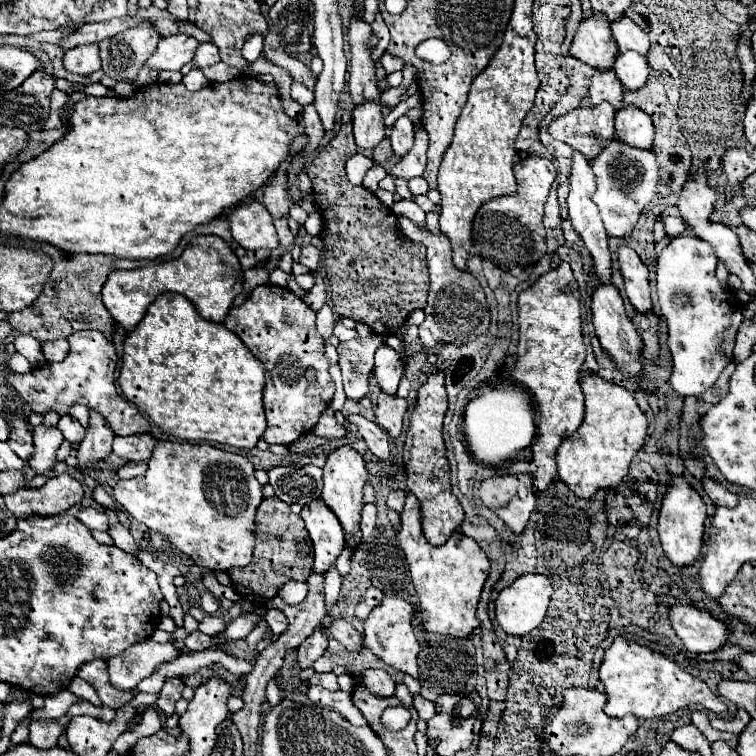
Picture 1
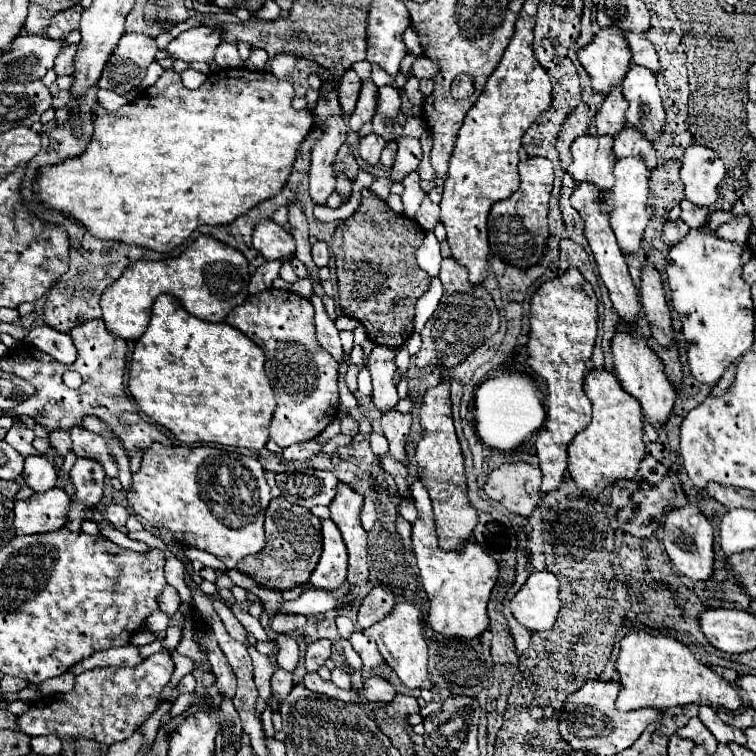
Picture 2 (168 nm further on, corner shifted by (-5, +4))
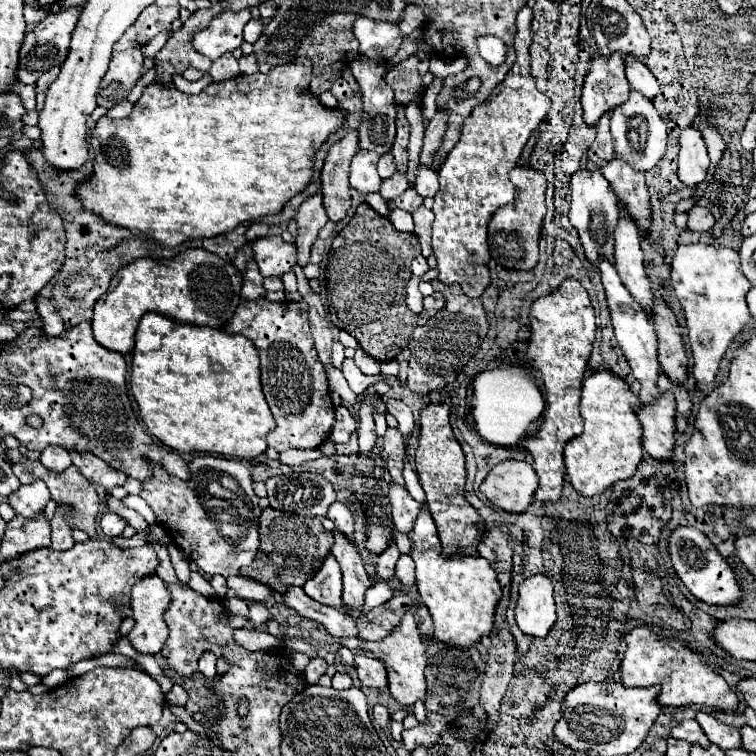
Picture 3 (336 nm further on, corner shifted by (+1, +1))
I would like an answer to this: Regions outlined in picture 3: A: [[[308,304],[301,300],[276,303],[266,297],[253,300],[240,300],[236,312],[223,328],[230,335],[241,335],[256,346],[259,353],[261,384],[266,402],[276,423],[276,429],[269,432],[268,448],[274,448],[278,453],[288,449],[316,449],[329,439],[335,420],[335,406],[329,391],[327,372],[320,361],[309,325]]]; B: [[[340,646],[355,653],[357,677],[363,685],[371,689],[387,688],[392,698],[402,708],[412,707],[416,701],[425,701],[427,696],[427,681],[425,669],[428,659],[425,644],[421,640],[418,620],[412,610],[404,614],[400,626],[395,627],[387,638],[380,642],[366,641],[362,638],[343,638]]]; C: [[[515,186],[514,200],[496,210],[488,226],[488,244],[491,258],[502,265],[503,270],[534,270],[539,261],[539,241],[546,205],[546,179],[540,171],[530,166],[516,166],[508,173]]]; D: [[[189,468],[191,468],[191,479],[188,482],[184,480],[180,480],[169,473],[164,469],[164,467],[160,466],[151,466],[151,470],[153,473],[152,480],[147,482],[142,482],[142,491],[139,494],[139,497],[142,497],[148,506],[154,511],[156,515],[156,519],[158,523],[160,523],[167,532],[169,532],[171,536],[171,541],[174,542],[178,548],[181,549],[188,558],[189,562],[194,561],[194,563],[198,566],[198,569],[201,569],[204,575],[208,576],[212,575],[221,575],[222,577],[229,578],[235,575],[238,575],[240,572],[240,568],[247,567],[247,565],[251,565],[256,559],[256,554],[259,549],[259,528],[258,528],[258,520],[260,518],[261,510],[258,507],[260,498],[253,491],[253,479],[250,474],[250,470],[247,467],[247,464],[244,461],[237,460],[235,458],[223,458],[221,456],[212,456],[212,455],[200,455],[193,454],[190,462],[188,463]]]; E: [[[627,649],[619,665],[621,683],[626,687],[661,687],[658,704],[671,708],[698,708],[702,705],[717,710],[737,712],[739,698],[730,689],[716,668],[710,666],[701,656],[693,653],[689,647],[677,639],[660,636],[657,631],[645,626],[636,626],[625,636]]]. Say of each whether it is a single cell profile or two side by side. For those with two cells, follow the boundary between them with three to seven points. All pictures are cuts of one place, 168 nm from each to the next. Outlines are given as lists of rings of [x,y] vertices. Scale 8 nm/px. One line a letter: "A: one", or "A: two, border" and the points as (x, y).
A: one
B: two, border (355, 654), (359, 652), (365, 653), (376, 658), (383, 665), (386, 671), (387, 687)
C: one
D: one
E: one

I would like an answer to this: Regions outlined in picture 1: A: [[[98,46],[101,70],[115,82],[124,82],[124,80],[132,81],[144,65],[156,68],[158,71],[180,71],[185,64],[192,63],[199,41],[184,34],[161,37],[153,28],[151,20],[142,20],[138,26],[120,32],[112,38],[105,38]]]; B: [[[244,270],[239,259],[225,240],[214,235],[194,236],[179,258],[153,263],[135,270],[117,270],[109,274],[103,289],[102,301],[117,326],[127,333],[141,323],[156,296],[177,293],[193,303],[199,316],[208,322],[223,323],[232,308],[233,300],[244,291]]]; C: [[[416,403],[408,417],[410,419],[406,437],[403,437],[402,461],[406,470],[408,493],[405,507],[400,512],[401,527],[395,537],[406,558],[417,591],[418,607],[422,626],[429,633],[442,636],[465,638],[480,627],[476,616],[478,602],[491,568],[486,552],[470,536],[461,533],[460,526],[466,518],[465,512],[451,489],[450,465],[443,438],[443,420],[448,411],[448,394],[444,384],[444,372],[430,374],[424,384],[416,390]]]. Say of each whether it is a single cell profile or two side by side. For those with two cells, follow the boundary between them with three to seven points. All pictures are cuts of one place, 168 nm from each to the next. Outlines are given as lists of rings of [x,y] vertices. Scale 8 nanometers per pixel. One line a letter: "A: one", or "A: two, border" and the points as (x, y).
A: two, border (161, 37), (154, 51), (146, 59), (146, 64)
B: one
C: two, border (408, 492), (420, 504), (421, 531), (433, 545), (442, 544), (455, 531), (459, 531)

